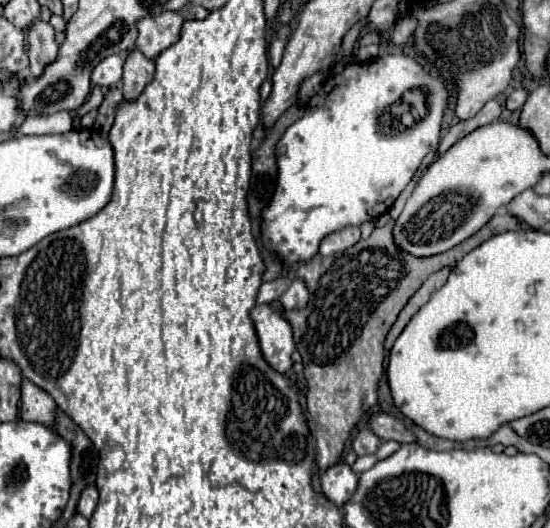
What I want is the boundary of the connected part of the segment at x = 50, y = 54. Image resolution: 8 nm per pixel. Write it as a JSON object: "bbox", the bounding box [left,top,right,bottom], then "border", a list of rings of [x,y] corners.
{"bbox":[29,21,59,79],"border":[[[35,21],[29,27],[29,61],[31,61],[31,79],[41,77],[41,71],[57,59],[59,45],[55,43],[55,31],[45,21]]]}

